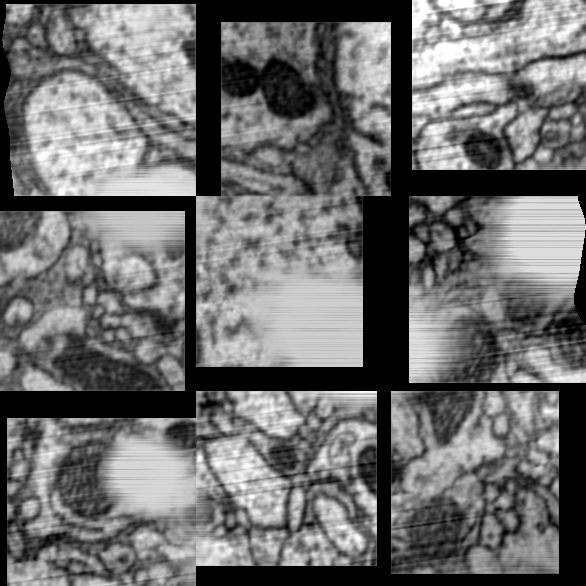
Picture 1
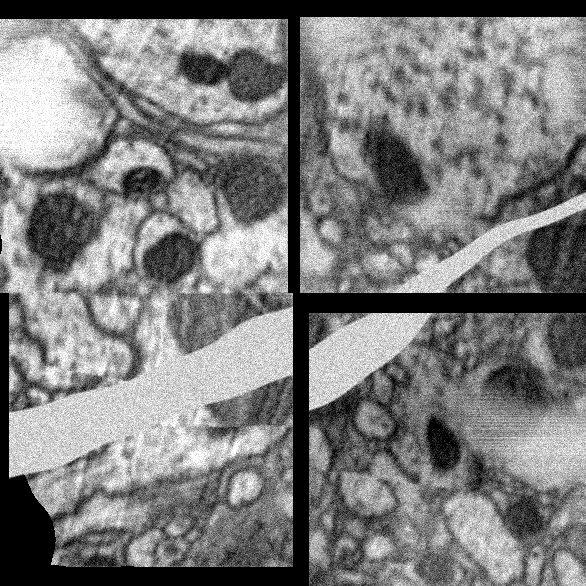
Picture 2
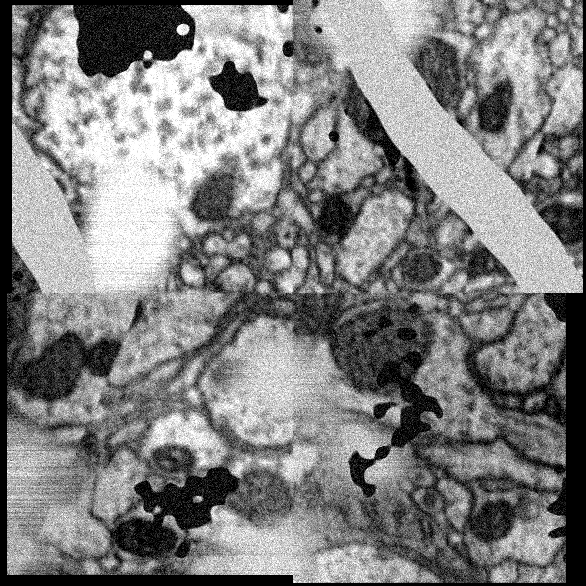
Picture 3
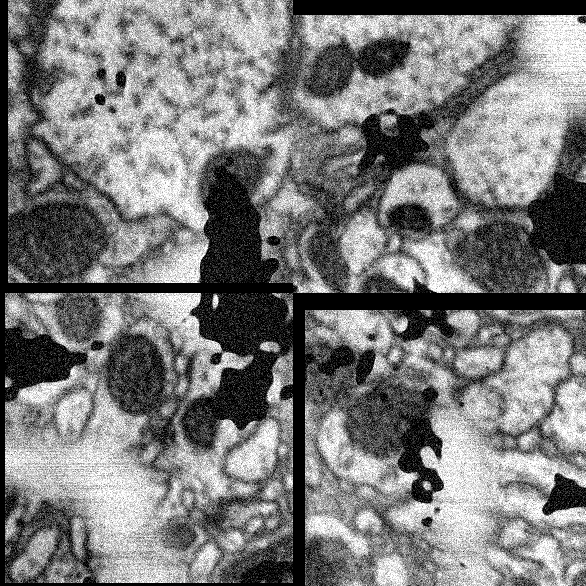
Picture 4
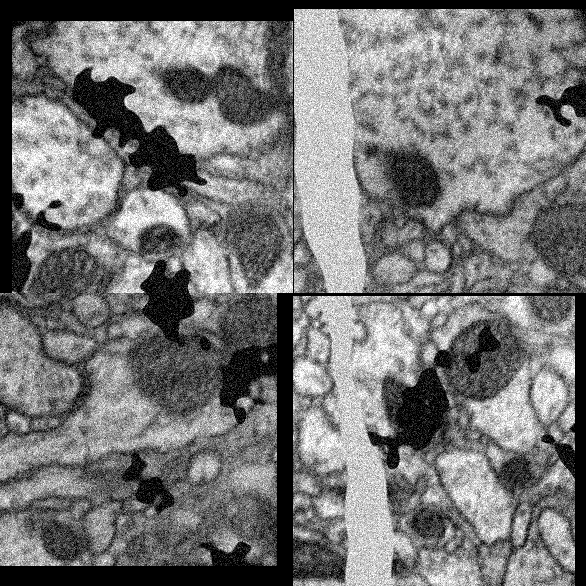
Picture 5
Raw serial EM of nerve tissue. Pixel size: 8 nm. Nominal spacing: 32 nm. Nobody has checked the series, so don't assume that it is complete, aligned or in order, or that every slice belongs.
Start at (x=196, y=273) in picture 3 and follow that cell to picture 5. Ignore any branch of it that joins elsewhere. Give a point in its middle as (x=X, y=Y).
(x=438, y=255)

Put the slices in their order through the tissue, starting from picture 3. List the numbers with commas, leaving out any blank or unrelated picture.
3, 2, 5, 1, 4

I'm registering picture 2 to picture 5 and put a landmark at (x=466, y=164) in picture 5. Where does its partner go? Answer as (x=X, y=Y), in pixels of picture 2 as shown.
(x=450, y=156)

